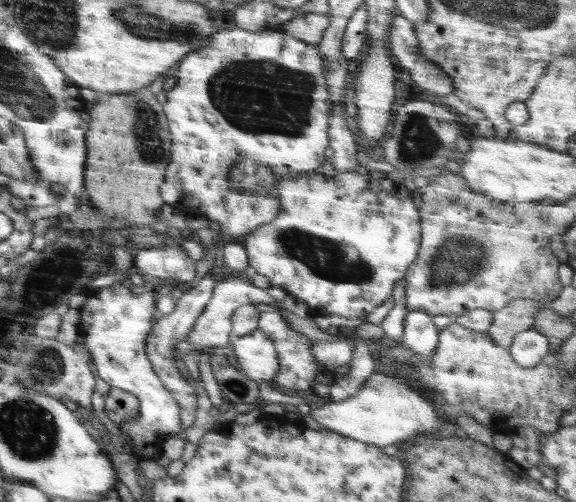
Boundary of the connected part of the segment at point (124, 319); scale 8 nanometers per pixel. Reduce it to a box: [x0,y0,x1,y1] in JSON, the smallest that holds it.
[79,283,181,458]

